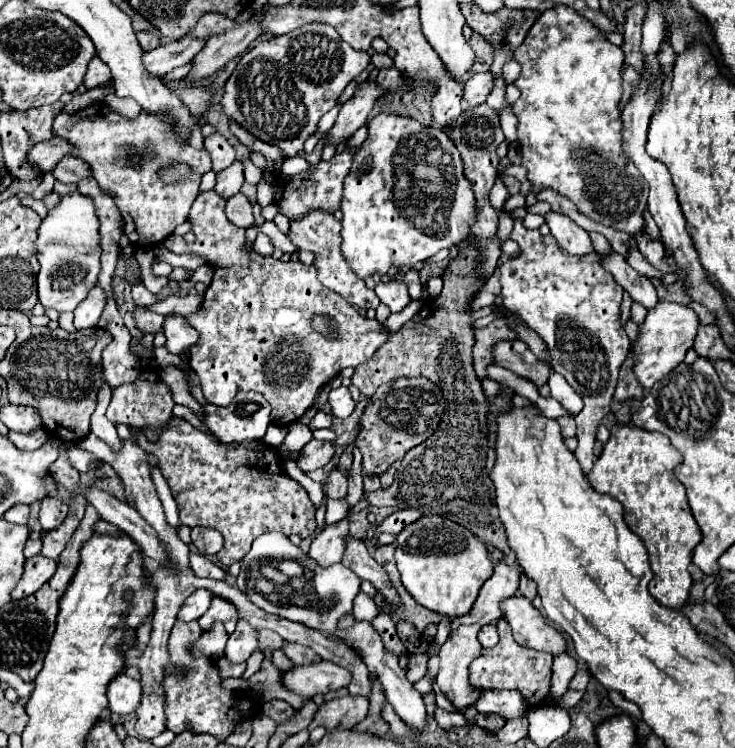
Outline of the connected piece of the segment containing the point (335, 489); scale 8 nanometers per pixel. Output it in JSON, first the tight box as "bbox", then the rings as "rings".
{"bbox":[323,469,347,499],"rings":[[[337,469],[331,471],[329,481],[323,485],[325,495],[331,499],[345,499],[347,497],[347,487],[345,487],[345,475],[339,473]]]}

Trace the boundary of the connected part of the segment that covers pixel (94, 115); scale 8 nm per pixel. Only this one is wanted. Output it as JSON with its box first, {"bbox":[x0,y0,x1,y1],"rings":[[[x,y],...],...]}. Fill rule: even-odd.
{"bbox":[53,103,211,245],"rings":[[[93,103],[75,113],[59,113],[53,123],[53,137],[71,143],[71,155],[85,159],[99,187],[115,199],[125,223],[125,235],[133,245],[159,245],[175,227],[185,223],[191,203],[199,195],[201,177],[211,171],[209,153],[183,143],[163,113],[141,109],[141,115],[127,119],[117,111],[111,111],[105,103]],[[175,163],[191,167],[191,179],[181,179],[171,185],[163,183],[159,171]]]}

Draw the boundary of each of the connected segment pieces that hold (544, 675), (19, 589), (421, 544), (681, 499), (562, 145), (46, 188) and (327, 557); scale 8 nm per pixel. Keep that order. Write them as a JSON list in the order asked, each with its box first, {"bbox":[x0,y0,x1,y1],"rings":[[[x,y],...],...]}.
[{"bbox":[469,619,553,709],"rings":[[[505,619],[497,621],[497,629],[499,629],[499,643],[491,649],[483,649],[481,655],[469,665],[469,683],[481,691],[515,689],[523,695],[527,709],[539,707],[549,697],[553,655],[517,645],[517,641],[511,635],[511,627]]]},{"bbox":[11,555,57,599],"rings":[[[35,555],[29,557],[25,561],[25,573],[21,577],[21,581],[17,583],[17,587],[13,589],[11,597],[13,599],[23,599],[27,595],[33,595],[47,579],[51,579],[51,575],[57,569],[57,561],[43,557],[43,555]]]},{"bbox":[395,515,495,617],"rings":[[[439,515],[423,517],[399,533],[395,561],[411,597],[447,617],[461,617],[471,611],[481,585],[493,575],[495,567],[485,545],[469,529]]]},{"bbox":[587,423,701,609],"rings":[[[617,423],[611,427],[611,437],[587,475],[597,493],[607,493],[623,505],[625,523],[641,537],[649,551],[649,563],[655,575],[649,583],[649,593],[671,609],[681,609],[689,599],[693,579],[687,569],[693,549],[701,539],[701,531],[687,503],[685,487],[675,479],[675,467],[679,463],[683,463],[683,457],[667,437],[643,431],[635,425]]]},{"bbox":[511,5,647,235],"rings":[[[555,5],[547,11],[543,11],[539,15],[539,19],[535,21],[535,25],[529,29],[525,41],[517,47],[515,51],[515,61],[521,65],[521,75],[515,81],[515,87],[521,91],[521,97],[511,105],[513,113],[519,119],[519,127],[517,127],[517,141],[519,141],[519,153],[521,153],[521,165],[527,169],[527,181],[531,183],[531,187],[535,187],[535,193],[539,193],[541,189],[553,189],[561,195],[565,195],[567,199],[571,199],[577,209],[581,213],[585,213],[587,217],[591,217],[597,223],[615,227],[619,231],[627,231],[631,235],[639,233],[643,229],[643,209],[647,207],[647,181],[643,179],[643,175],[639,175],[637,167],[633,163],[627,163],[626,157],[622,154],[623,149],[623,121],[621,121],[621,111],[619,111],[619,99],[621,99],[621,67],[623,67],[623,51],[619,47],[615,47],[613,43],[607,41],[607,37],[603,35],[601,29],[597,29],[591,21],[587,21],[583,15],[579,15],[573,7],[567,5]]]},{"bbox":[32,171,55,200],"rings":[[[48,171],[44,174],[44,179],[42,183],[38,186],[38,188],[32,193],[32,196],[41,200],[47,193],[49,193],[54,187],[55,179],[51,173]]]},{"bbox":[309,519,349,567],"rings":[[[347,519],[335,523],[335,525],[325,525],[313,539],[309,555],[321,567],[339,563],[345,553],[345,539],[347,537],[349,537],[349,521]]]}]

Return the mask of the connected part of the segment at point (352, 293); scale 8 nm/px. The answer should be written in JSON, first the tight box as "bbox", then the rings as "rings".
{"bbox":[289,211,381,309],"rings":[[[313,211],[311,215],[307,215],[305,219],[299,221],[291,221],[291,231],[289,231],[289,239],[299,247],[299,249],[307,249],[315,255],[313,267],[317,269],[317,279],[331,291],[343,295],[353,307],[357,309],[375,309],[381,301],[375,295],[373,289],[369,289],[365,285],[363,279],[359,279],[355,275],[355,271],[351,271],[351,267],[347,267],[347,261],[343,259],[343,253],[339,251],[341,247],[341,221],[337,221],[331,213],[325,211]]]}

